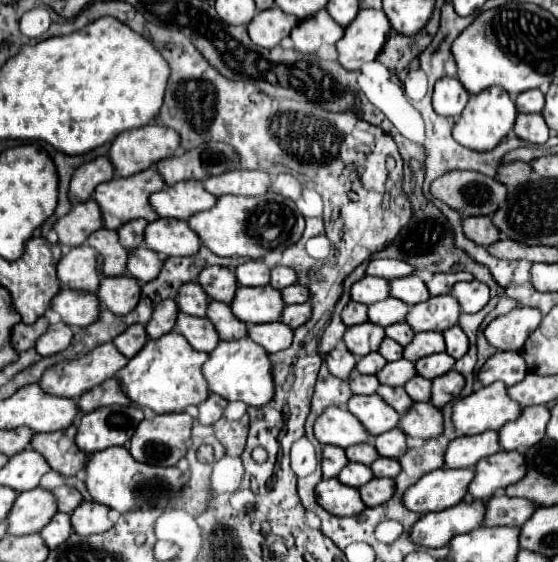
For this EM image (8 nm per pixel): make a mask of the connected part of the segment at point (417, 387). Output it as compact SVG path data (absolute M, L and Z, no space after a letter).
M419 374L413 376L405 386L405 392L411 396L413 402L427 402L429 394L431 394L431 380L421 378Z

